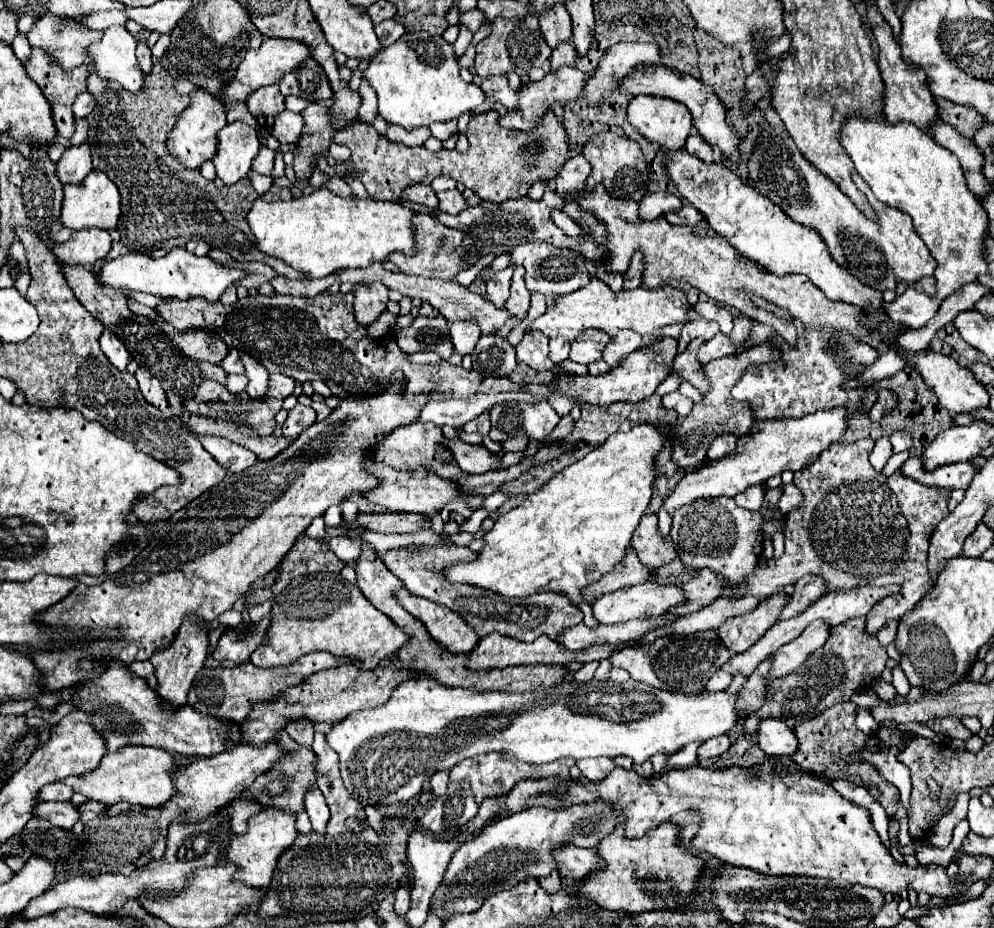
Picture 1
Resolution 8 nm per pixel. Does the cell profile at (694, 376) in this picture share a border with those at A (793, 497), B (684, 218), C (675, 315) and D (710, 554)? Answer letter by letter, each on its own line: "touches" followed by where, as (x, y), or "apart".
A: apart
B: apart
C: apart
D: apart

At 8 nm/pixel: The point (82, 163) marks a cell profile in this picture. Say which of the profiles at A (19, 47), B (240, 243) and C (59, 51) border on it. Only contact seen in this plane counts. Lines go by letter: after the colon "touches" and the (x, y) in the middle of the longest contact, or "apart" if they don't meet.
A: apart
B: touches (90, 153)
C: apart

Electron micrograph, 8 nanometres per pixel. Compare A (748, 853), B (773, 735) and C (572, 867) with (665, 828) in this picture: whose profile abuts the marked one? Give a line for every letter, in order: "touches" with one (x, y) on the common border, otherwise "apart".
A: touches (643, 834)
B: apart
C: touches (594, 867)

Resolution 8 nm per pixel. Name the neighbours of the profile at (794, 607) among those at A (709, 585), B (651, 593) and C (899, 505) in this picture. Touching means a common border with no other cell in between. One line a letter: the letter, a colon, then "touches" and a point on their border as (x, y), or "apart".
A: apart
B: apart
C: touches (813, 575)

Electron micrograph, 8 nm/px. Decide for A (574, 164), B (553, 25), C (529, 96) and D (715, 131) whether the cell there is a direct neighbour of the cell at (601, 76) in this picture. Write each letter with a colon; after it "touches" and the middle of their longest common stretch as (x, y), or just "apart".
A: apart
B: apart
C: touches (585, 83)
D: touches (632, 69)

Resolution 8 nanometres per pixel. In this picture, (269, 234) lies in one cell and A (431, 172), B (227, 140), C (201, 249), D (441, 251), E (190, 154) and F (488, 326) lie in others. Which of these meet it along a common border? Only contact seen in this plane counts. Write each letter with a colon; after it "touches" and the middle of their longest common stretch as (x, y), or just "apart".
A: touches (382, 200)
B: apart
C: apart
D: touches (413, 241)
E: apart
F: touches (359, 267)

